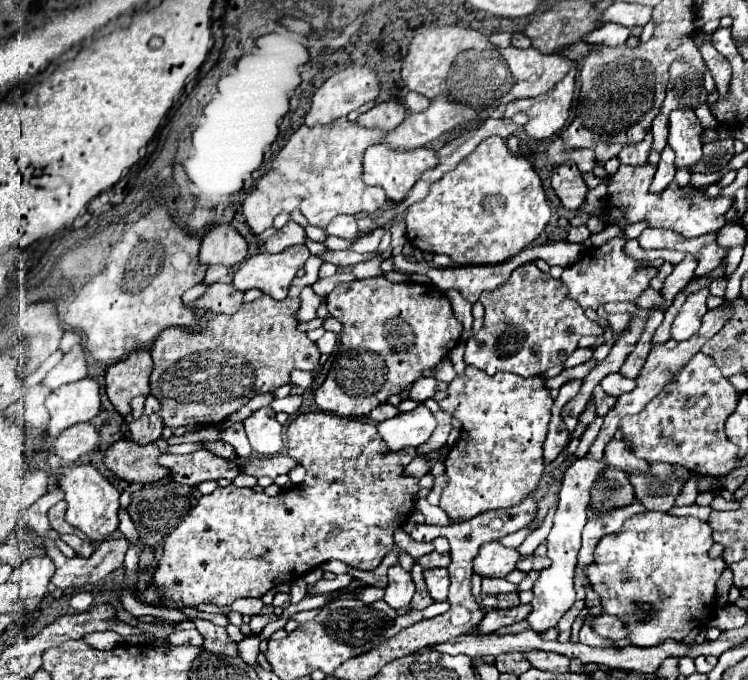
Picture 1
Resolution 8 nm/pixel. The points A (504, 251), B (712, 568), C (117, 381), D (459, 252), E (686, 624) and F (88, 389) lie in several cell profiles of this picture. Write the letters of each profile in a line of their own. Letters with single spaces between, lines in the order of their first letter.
A D
B E
C
F

